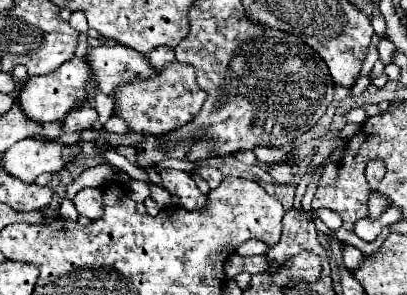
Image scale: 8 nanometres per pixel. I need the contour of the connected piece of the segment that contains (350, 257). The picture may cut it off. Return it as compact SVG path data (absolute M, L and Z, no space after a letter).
M344 242L345 244L345 266L349 268L349 270L355 270L355 268L359 268L359 266L363 266L363 262L365 262L365 254L361 252L361 250L357 250L357 248L353 248L352 245Z

